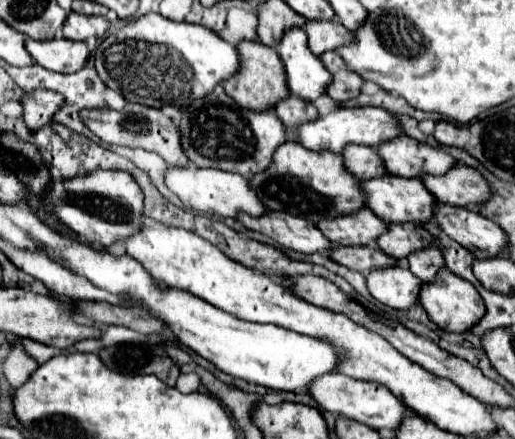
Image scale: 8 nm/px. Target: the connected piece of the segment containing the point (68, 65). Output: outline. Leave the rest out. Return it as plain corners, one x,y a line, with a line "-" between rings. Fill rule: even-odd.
27,39
25,47
37,65
41,65
49,71
57,71
57,73
67,73
67,75
77,73
89,61
89,49
83,41

